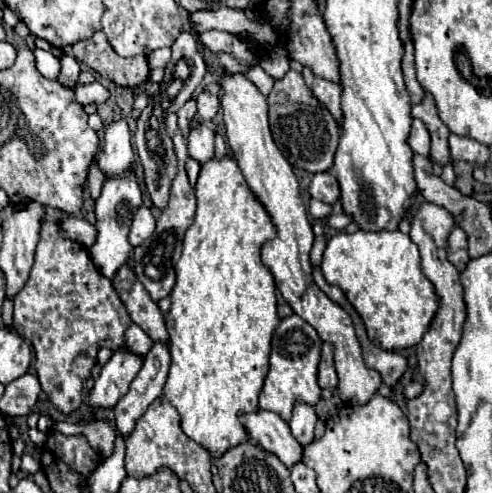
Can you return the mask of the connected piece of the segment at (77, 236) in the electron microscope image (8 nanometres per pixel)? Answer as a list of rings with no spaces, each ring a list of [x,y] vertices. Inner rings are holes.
[[[68,216],[62,220],[60,224],[62,232],[66,238],[74,240],[74,242],[80,242],[82,246],[90,248],[94,242],[96,242],[96,226],[86,222],[84,218],[78,218],[78,216]]]

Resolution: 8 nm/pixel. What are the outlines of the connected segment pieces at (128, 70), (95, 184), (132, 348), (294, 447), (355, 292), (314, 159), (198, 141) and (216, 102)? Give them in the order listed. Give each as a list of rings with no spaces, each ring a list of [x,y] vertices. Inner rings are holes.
[[[96,32],[92,38],[76,42],[72,50],[78,62],[88,64],[90,70],[98,72],[102,78],[108,78],[118,86],[138,86],[148,80],[150,66],[146,56],[118,56],[104,32]]]
[[[92,162],[90,168],[88,168],[88,190],[90,190],[90,194],[92,194],[94,200],[96,200],[96,196],[100,196],[104,180],[106,180],[104,172],[100,170],[100,166],[96,162]]]
[[[132,324],[132,326],[126,330],[124,338],[126,338],[124,348],[126,348],[128,352],[134,352],[136,356],[146,356],[146,352],[148,352],[150,346],[152,346],[152,338],[150,338],[140,326],[136,326],[136,324]]]
[[[258,410],[254,414],[242,414],[240,420],[244,422],[248,436],[254,438],[264,450],[276,454],[286,468],[302,462],[304,446],[292,436],[284,418],[274,412]]]
[[[400,230],[336,234],[324,250],[322,274],[328,284],[344,290],[350,304],[362,316],[368,338],[384,350],[406,350],[420,344],[440,304],[432,282],[422,274],[416,244]]]
[[[288,70],[286,76],[274,82],[274,88],[268,96],[270,106],[270,128],[278,150],[294,166],[306,172],[326,172],[334,164],[334,154],[340,138],[340,124],[328,112],[328,108],[312,96],[304,78],[296,70]]]
[[[200,124],[198,128],[190,130],[188,152],[200,164],[212,160],[212,156],[214,156],[214,136],[216,134],[208,126],[204,126],[204,124]]]
[[[204,90],[196,98],[196,102],[198,102],[198,114],[202,116],[202,120],[212,120],[220,110],[220,98],[208,90]]]

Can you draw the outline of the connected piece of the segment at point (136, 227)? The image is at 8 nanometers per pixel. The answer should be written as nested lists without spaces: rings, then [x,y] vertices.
[[[142,206],[142,208],[136,212],[136,216],[134,216],[134,222],[132,222],[132,228],[130,228],[130,234],[128,234],[128,242],[130,242],[134,248],[140,246],[146,238],[152,236],[152,232],[154,232],[154,222],[156,222],[156,220],[154,220],[150,208]]]

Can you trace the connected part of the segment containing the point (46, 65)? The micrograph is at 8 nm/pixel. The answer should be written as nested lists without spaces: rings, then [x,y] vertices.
[[[35,48],[33,52],[38,72],[46,78],[56,78],[60,72],[60,60],[54,58],[50,52],[40,50],[40,48]]]

